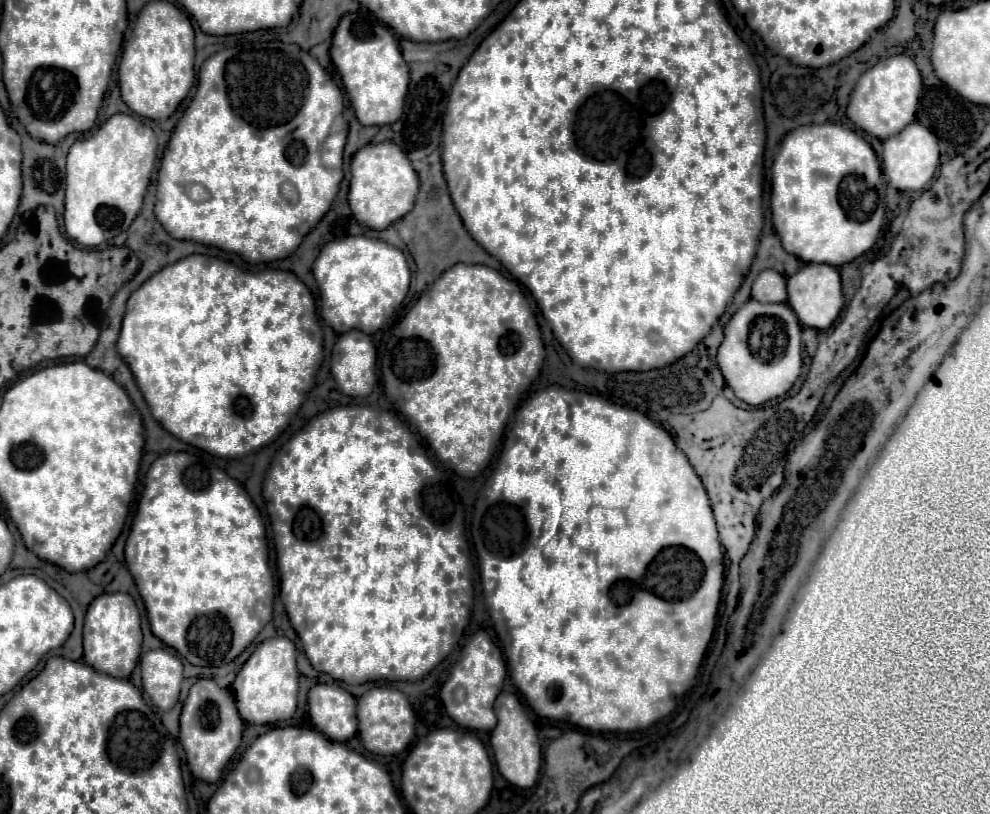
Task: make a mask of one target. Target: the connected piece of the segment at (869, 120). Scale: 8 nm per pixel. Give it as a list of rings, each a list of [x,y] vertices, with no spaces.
[[[906,54],[892,56],[880,60],[876,66],[868,68],[860,76],[856,88],[852,90],[846,114],[864,132],[880,140],[886,140],[888,136],[896,136],[896,132],[902,132],[908,124],[914,122],[920,92],[922,92],[922,78],[914,60]]]

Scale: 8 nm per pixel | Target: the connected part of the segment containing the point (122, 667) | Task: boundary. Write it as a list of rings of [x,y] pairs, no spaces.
[[[116,592],[100,594],[98,598],[94,598],[94,602],[88,606],[84,620],[84,662],[96,668],[98,672],[110,674],[114,678],[130,678],[140,658],[140,646],[140,614],[132,596]]]

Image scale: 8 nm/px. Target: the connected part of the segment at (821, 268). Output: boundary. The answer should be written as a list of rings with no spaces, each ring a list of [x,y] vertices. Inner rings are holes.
[[[806,264],[800,272],[788,278],[788,304],[796,312],[802,326],[810,326],[816,330],[830,328],[844,308],[838,270],[830,264]]]

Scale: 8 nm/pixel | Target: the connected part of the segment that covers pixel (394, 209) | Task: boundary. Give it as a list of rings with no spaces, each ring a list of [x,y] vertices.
[[[394,142],[368,144],[360,148],[350,164],[352,180],[348,192],[348,204],[352,208],[354,218],[372,230],[384,230],[404,214],[408,214],[414,206],[414,198],[418,194],[418,174],[414,172],[406,154]]]

